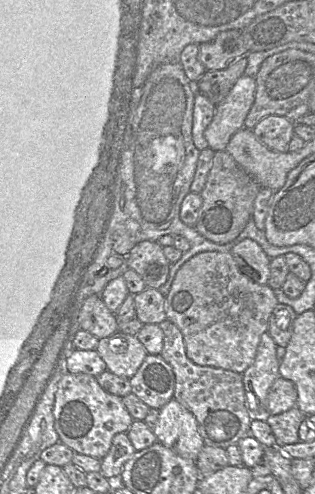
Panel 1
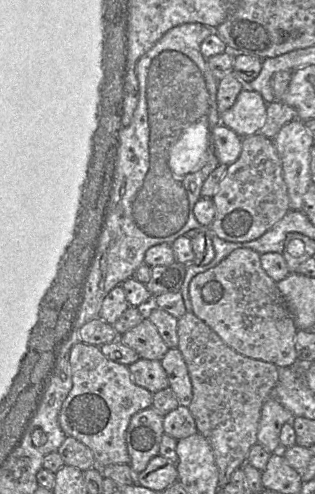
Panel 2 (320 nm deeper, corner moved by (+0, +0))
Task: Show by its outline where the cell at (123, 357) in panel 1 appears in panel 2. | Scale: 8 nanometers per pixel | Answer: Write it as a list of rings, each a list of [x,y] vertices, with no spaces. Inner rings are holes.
[[[144,317],[137,326],[120,335],[119,339],[142,359],[161,361],[170,349],[157,327],[147,317]]]

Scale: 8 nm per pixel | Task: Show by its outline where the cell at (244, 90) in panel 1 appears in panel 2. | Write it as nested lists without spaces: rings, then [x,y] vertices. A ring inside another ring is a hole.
[[[243,89],[233,106],[221,114],[221,123],[240,137],[259,133],[265,124],[267,105],[260,93]]]

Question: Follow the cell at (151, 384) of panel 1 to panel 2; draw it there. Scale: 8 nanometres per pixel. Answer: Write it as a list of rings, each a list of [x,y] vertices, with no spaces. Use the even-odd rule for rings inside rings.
[[[177,347],[169,349],[161,364],[167,373],[169,387],[174,391],[179,405],[188,407],[193,397],[192,384],[182,353]]]

